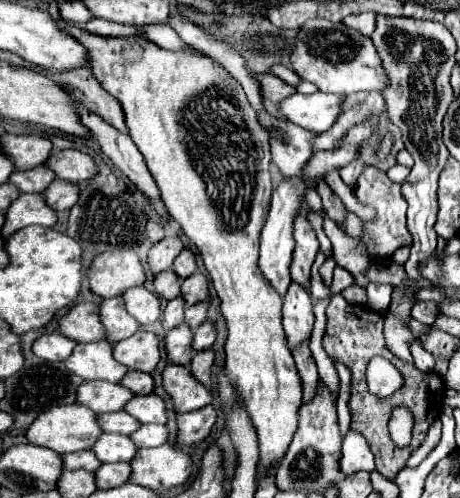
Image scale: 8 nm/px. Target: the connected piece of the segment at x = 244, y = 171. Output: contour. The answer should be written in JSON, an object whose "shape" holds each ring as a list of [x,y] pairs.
{"shape":[[[59,20],[57,26],[65,34],[73,34],[73,38],[77,38],[77,42],[89,50],[89,68],[101,88],[119,100],[129,134],[159,186],[161,200],[169,216],[181,224],[185,236],[199,248],[203,256],[205,268],[211,274],[217,296],[221,298],[221,312],[227,318],[229,328],[229,338],[225,344],[225,370],[237,392],[237,402],[245,408],[257,430],[257,480],[261,480],[279,464],[287,452],[297,430],[299,406],[303,402],[301,378],[297,374],[281,326],[283,298],[273,290],[273,286],[269,286],[257,266],[259,234],[261,226],[265,224],[269,198],[273,192],[269,172],[269,136],[257,122],[255,110],[251,108],[241,84],[213,60],[193,52],[163,50],[141,36],[97,36],[83,28],[69,26],[63,20]]]}

